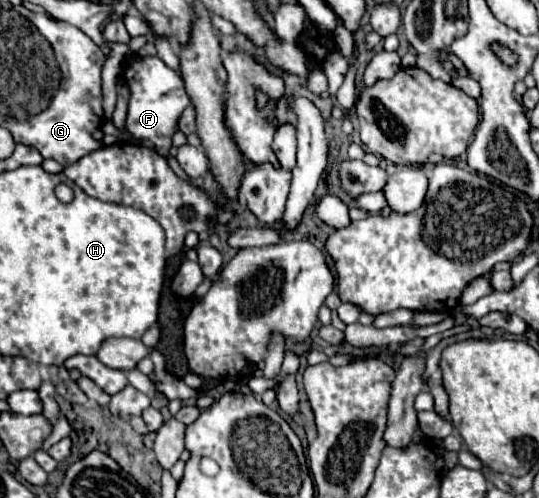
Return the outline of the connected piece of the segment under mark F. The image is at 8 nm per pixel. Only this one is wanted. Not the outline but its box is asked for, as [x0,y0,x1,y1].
[122,56,190,156]

